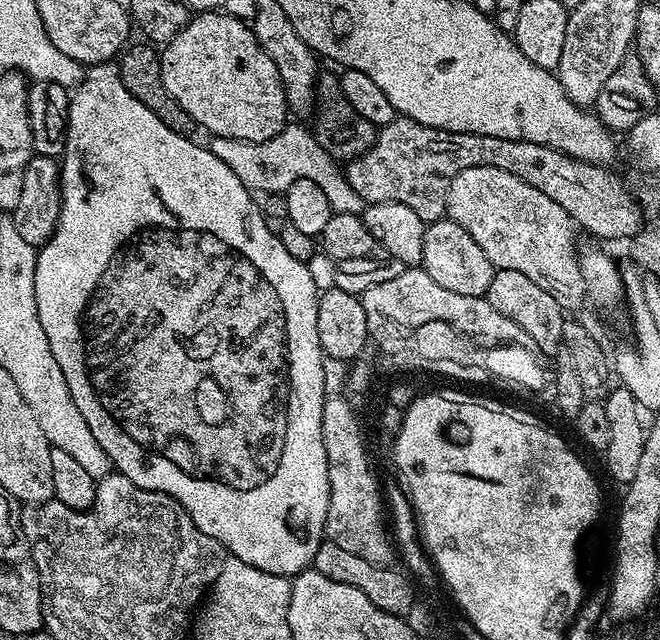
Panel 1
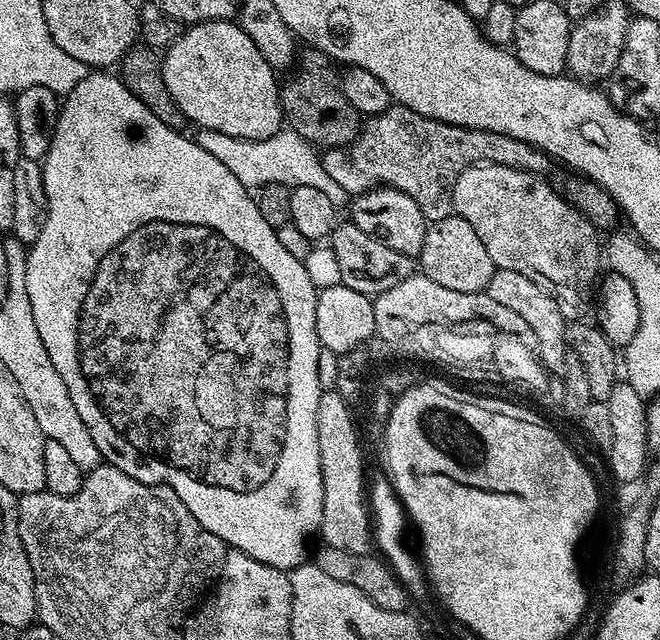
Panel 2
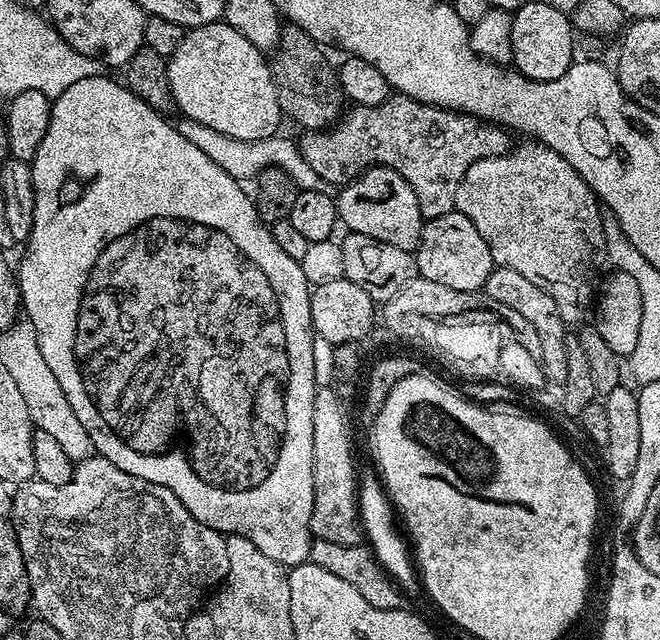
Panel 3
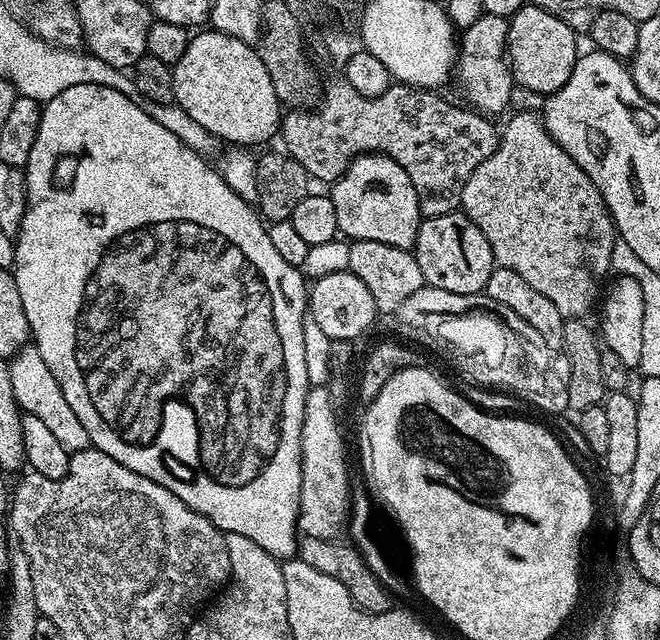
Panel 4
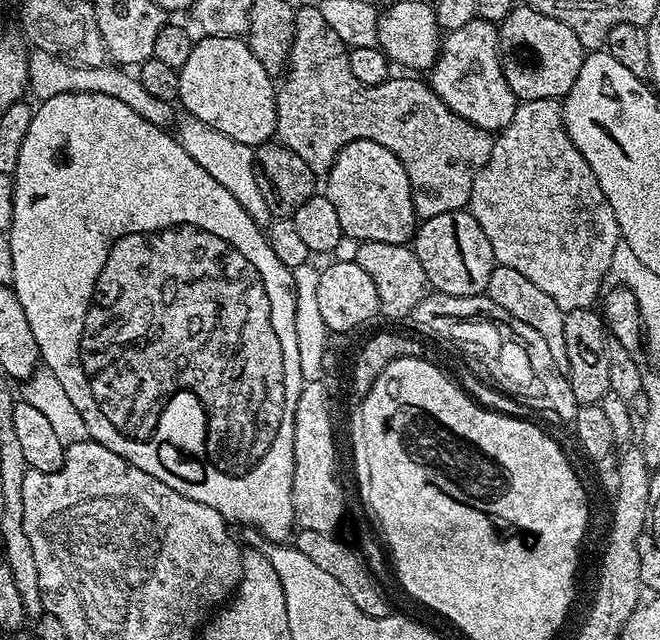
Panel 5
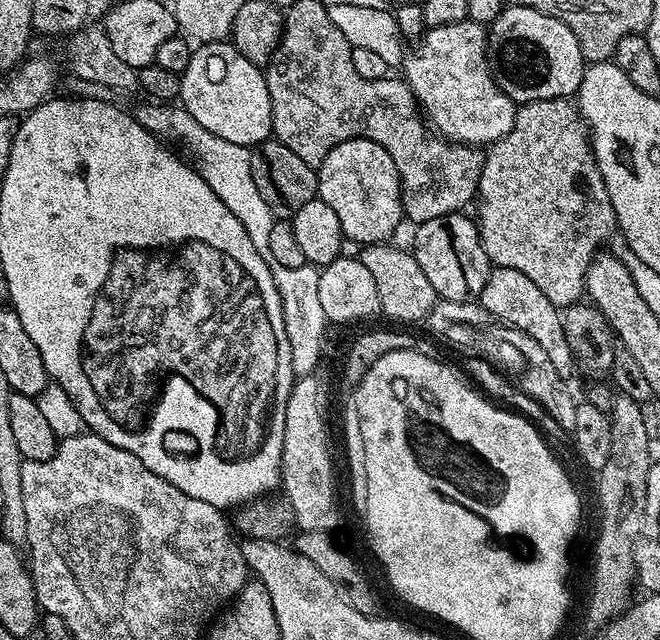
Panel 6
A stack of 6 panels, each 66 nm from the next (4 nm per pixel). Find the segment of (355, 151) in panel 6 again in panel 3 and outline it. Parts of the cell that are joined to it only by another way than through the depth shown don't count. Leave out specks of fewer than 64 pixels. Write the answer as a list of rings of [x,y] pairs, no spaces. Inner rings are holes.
[[[379,166],[368,168],[356,179],[347,181],[339,192],[340,196],[335,197],[336,214],[348,232],[366,234],[366,238],[378,238],[378,242],[415,253],[422,238],[425,218],[420,213],[414,190],[410,190],[410,182],[406,182],[402,174]]]

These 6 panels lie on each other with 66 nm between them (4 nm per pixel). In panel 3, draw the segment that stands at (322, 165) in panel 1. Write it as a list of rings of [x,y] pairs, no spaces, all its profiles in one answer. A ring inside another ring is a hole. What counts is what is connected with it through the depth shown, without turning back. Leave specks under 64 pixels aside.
[[[187,118],[177,119],[175,125],[182,134],[182,138],[194,142],[194,146],[198,146],[198,150],[202,150],[202,154],[206,154],[206,158],[218,162],[218,166],[222,166],[222,170],[226,170],[226,174],[230,174],[235,180],[248,182],[259,176],[262,170],[281,168],[286,170],[286,174],[290,174],[290,178],[294,178],[297,189],[313,188],[319,192],[329,191],[330,185],[318,174],[314,174],[310,162],[306,162],[306,158],[302,158],[300,145],[295,139],[287,140],[283,134],[277,134],[265,140],[230,138],[230,134],[221,134],[218,130],[210,130],[210,126],[202,126],[202,122],[194,122]]]

